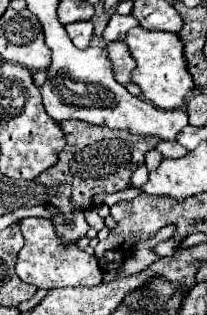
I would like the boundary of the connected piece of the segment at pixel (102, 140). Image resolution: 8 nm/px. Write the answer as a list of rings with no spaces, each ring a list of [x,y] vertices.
[[[62,121],[62,131],[66,131],[66,147],[62,149],[58,163],[38,175],[40,183],[64,185],[68,197],[60,197],[54,201],[62,211],[88,209],[100,205],[106,195],[122,191],[130,183],[130,175],[138,165],[144,165],[144,155],[156,147],[158,139],[154,137],[138,137],[128,131],[114,131],[108,127],[96,127],[86,121]]]

